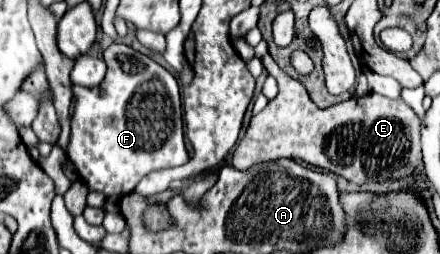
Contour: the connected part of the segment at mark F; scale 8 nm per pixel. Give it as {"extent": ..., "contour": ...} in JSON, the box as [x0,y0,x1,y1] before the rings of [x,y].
{"extent":[67,43,189,185],"contour":[[[111,43],[105,51],[107,75],[97,87],[73,85],[73,115],[67,157],[75,165],[79,179],[85,185],[137,185],[151,171],[185,165],[189,153],[183,137],[183,113],[177,79],[155,63],[151,57],[121,45]]]}

